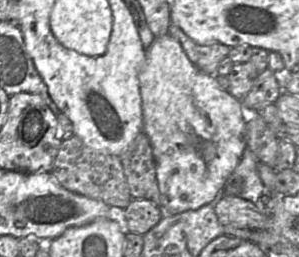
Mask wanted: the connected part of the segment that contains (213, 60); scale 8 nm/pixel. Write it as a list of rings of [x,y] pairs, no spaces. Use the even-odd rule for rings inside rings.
[[[173,23],[169,26],[169,34],[179,41],[190,61],[201,72],[212,76],[217,74],[220,61],[229,55],[231,49],[221,43],[199,45]]]

